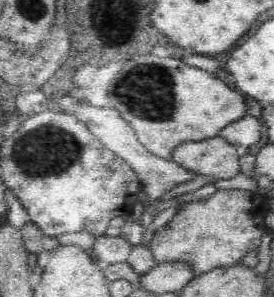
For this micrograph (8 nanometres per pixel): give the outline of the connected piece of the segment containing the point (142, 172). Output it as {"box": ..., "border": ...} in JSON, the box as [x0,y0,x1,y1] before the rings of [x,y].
{"box":[63,100,197,227],"border":[[[75,100],[73,108],[67,108],[63,110],[63,113],[67,113],[76,116],[85,126],[94,134],[94,136],[101,140],[101,143],[108,149],[113,151],[118,157],[123,158],[126,165],[129,165],[132,170],[135,170],[139,179],[141,179],[141,190],[147,193],[147,210],[143,212],[141,216],[141,223],[146,227],[153,222],[153,218],[159,208],[160,196],[163,196],[168,190],[171,190],[177,184],[187,182],[191,179],[195,179],[197,174],[185,170],[181,165],[177,164],[174,160],[163,160],[158,156],[152,155],[147,151],[138,140],[136,132],[132,129],[132,126],[121,116],[118,110],[109,106],[104,108],[98,108],[92,106],[88,101]]]}

